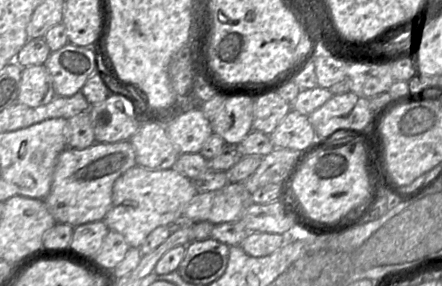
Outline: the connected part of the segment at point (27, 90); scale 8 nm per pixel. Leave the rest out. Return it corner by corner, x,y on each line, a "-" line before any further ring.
45,64
22,68
18,103
38,107
48,104
55,97
52,77

